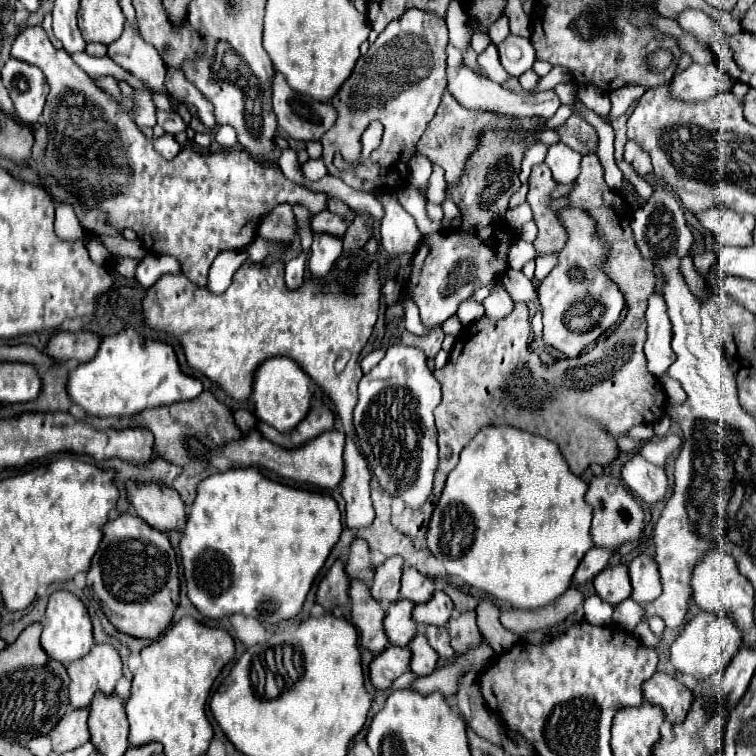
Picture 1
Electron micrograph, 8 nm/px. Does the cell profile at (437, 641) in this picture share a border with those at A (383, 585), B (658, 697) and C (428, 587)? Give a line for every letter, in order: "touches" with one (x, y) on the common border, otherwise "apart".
A: apart
B: apart
C: apart

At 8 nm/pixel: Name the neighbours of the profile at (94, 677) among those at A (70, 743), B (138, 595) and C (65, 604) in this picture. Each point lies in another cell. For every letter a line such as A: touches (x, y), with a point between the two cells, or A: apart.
A: touches (78, 708)
B: apart
C: touches (81, 657)

